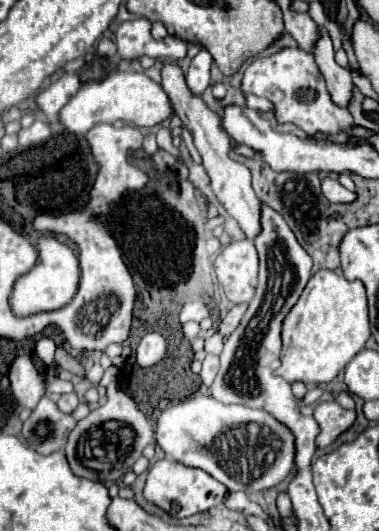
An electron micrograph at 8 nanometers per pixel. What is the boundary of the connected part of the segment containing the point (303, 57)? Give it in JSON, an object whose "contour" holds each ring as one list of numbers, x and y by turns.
{"contour":[[289,48,279,54,253,60,245,70,241,90,245,94,269,98,275,104,275,118,281,124,293,122,309,136,313,136,315,132,325,132,325,134,347,132,347,128,353,124,353,116,349,108,337,106,331,100,331,94,327,92,323,74,319,72,315,58,309,52,303,52,301,48]]}

